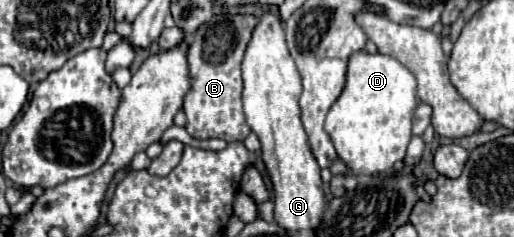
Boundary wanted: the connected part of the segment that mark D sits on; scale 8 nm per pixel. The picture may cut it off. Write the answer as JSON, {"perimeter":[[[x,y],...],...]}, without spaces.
{"perimeter":[[[362,50],[350,56],[346,86],[332,104],[324,130],[330,134],[338,158],[354,176],[388,172],[394,162],[406,156],[416,104],[416,80],[412,72],[392,56]]]}

